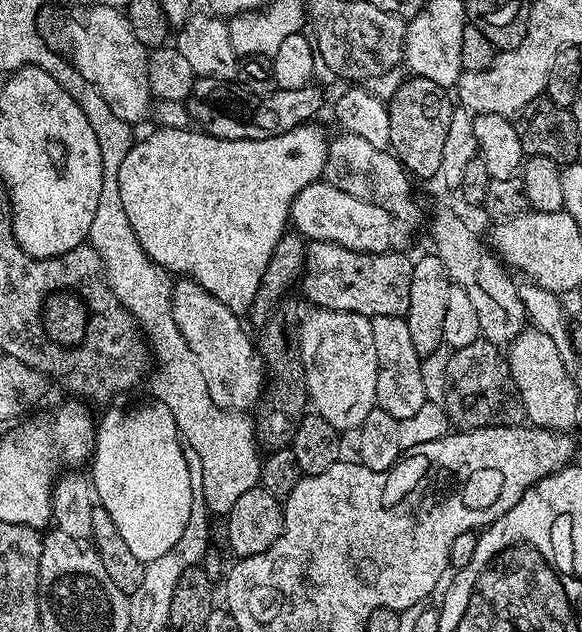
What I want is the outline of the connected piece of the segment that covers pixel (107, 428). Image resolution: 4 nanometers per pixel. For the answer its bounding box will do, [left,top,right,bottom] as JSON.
[89,399,192,563]

